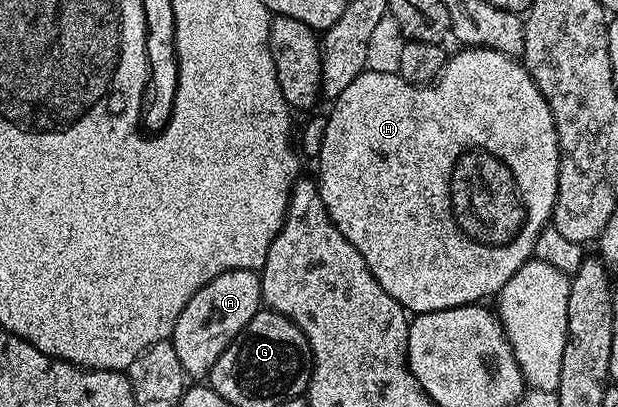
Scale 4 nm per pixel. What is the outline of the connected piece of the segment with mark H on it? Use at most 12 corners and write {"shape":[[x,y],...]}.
{"shape":[[522,60],[368,68],[317,184],[411,315],[483,303],[557,199]]}

